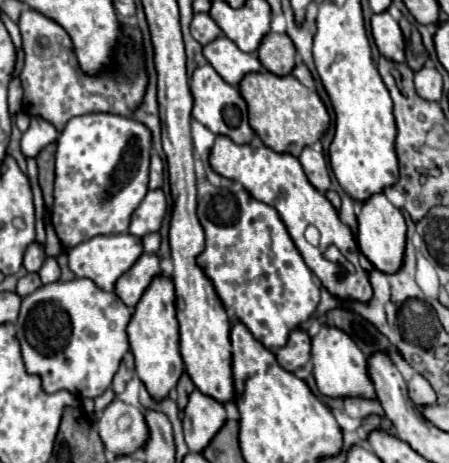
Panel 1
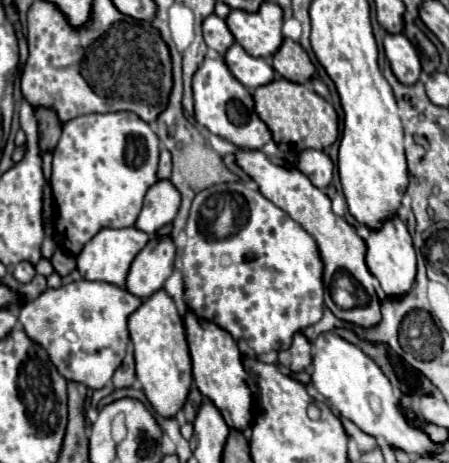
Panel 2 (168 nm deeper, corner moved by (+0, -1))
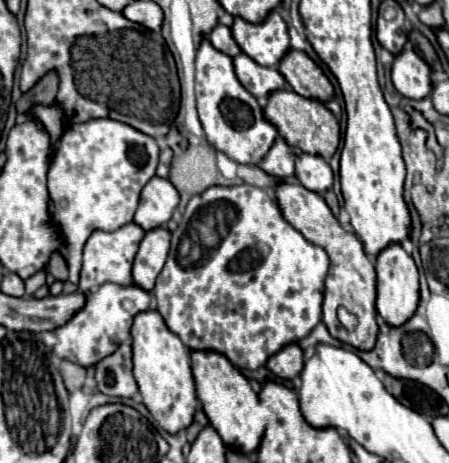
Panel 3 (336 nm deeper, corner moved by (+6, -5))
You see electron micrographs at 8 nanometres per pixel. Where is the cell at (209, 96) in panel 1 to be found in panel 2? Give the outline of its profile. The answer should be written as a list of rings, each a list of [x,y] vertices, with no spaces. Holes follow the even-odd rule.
[[[204,59],[192,79],[194,89],[194,113],[196,121],[206,127],[210,133],[220,135],[222,139],[234,143],[240,149],[262,149],[264,143],[272,139],[268,127],[260,117],[254,113],[254,101],[250,91],[236,81],[236,77],[226,67],[224,59]]]

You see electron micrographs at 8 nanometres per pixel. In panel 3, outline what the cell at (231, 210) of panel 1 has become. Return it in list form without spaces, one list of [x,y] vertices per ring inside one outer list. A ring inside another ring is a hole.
[[[234,185],[234,187],[210,187],[200,195],[194,195],[184,211],[182,221],[178,223],[178,229],[172,233],[172,249],[168,253],[168,261],[162,269],[162,273],[156,279],[154,295],[156,295],[156,311],[166,321],[166,327],[176,333],[182,343],[192,351],[216,351],[224,355],[236,369],[240,371],[256,371],[262,367],[270,355],[278,353],[282,347],[290,343],[298,343],[304,339],[320,321],[322,321],[322,297],[324,297],[324,279],[330,267],[330,259],[326,251],[318,245],[312,245],[300,231],[296,231],[282,215],[282,209],[278,205],[278,199],[274,191],[266,191],[252,185]]]

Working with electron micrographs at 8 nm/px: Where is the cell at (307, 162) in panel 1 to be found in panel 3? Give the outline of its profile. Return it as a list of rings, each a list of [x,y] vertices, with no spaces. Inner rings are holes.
[[[300,153],[296,157],[296,179],[314,193],[324,193],[334,183],[334,173],[330,165],[320,155]]]

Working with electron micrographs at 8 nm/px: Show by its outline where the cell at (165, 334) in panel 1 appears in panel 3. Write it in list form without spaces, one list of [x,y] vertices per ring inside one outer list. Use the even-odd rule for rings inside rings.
[[[144,311],[134,317],[132,349],[134,349],[134,377],[150,415],[172,435],[190,427],[198,403],[190,367],[190,351],[184,347],[178,335],[174,335],[166,327],[158,311]]]

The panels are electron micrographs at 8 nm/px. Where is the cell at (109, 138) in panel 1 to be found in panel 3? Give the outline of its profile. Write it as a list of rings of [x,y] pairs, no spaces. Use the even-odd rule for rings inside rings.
[[[94,119],[68,127],[54,153],[48,171],[48,191],[54,203],[54,219],[60,225],[66,247],[62,255],[68,263],[68,280],[78,285],[82,266],[82,247],[92,231],[116,231],[132,223],[142,187],[156,175],[158,143],[126,123]]]

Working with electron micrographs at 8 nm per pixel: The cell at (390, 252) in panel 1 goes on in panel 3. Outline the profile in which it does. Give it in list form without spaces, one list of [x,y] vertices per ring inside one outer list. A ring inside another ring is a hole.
[[[390,245],[378,255],[376,273],[378,273],[378,301],[376,301],[378,313],[388,325],[400,327],[416,313],[420,301],[418,269],[414,265],[414,259],[400,245]]]

